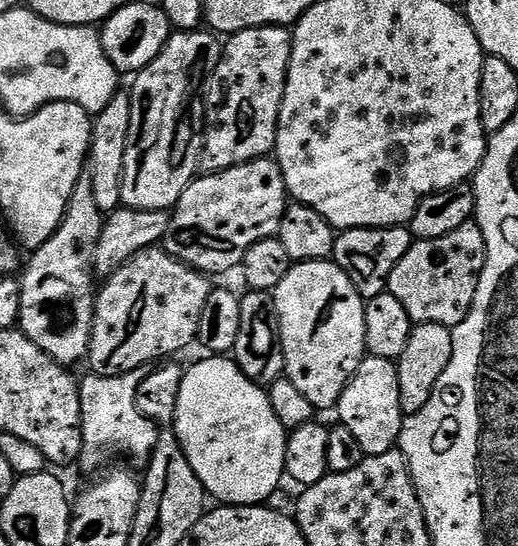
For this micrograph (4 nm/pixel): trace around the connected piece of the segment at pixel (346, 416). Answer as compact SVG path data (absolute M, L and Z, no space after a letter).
M365 355L352 381L340 396L339 412L339 423L354 434L354 439L362 445L365 457L393 451L399 445L400 431L406 419L400 401L396 364L386 358Z

